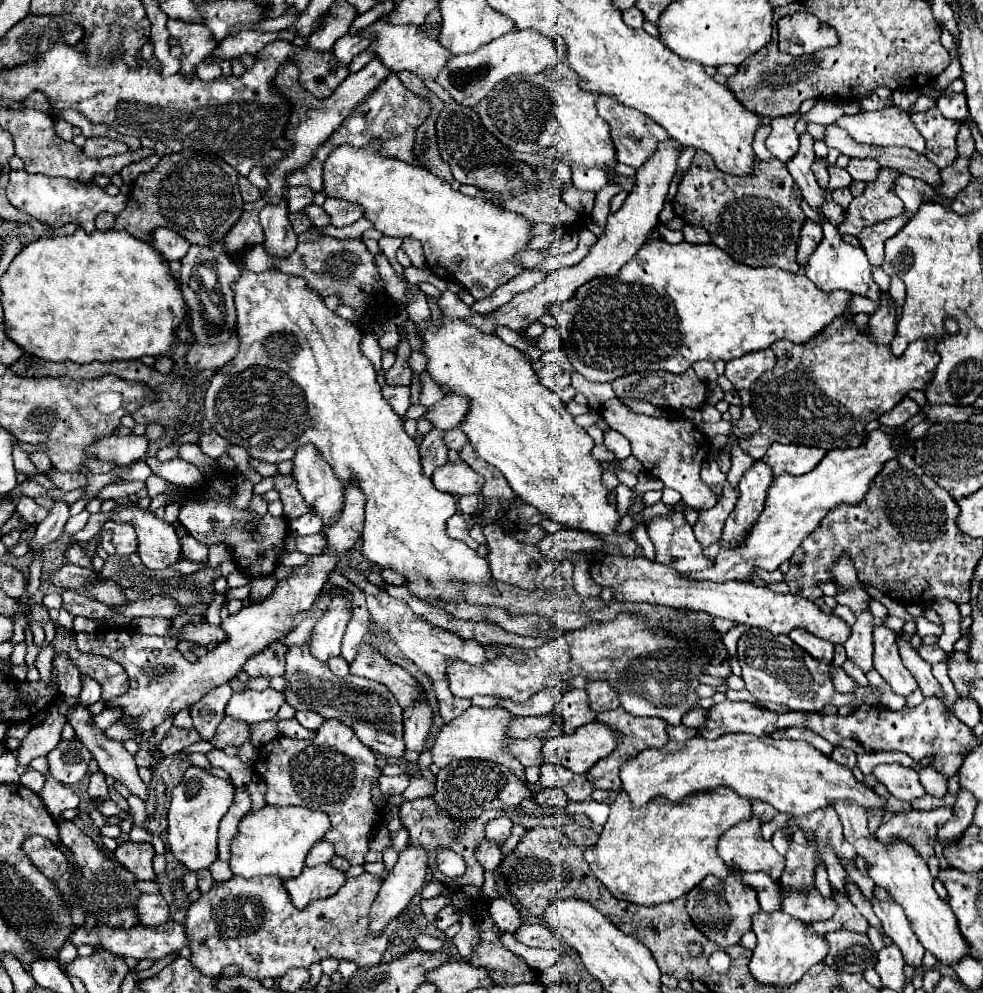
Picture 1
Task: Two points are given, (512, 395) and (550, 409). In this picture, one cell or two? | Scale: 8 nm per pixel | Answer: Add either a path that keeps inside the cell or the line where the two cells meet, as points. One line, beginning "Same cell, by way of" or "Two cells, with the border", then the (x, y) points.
Same cell, by way of (533, 396)

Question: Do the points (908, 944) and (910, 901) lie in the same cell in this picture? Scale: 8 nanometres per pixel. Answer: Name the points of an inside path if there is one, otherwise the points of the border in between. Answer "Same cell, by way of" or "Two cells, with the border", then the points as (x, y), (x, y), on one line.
Two cells, with the border (875, 887), (886, 889), (890, 900), (902, 907), (902, 912), (905, 912), (913, 928), (913, 933), (915, 933), (926, 951)

